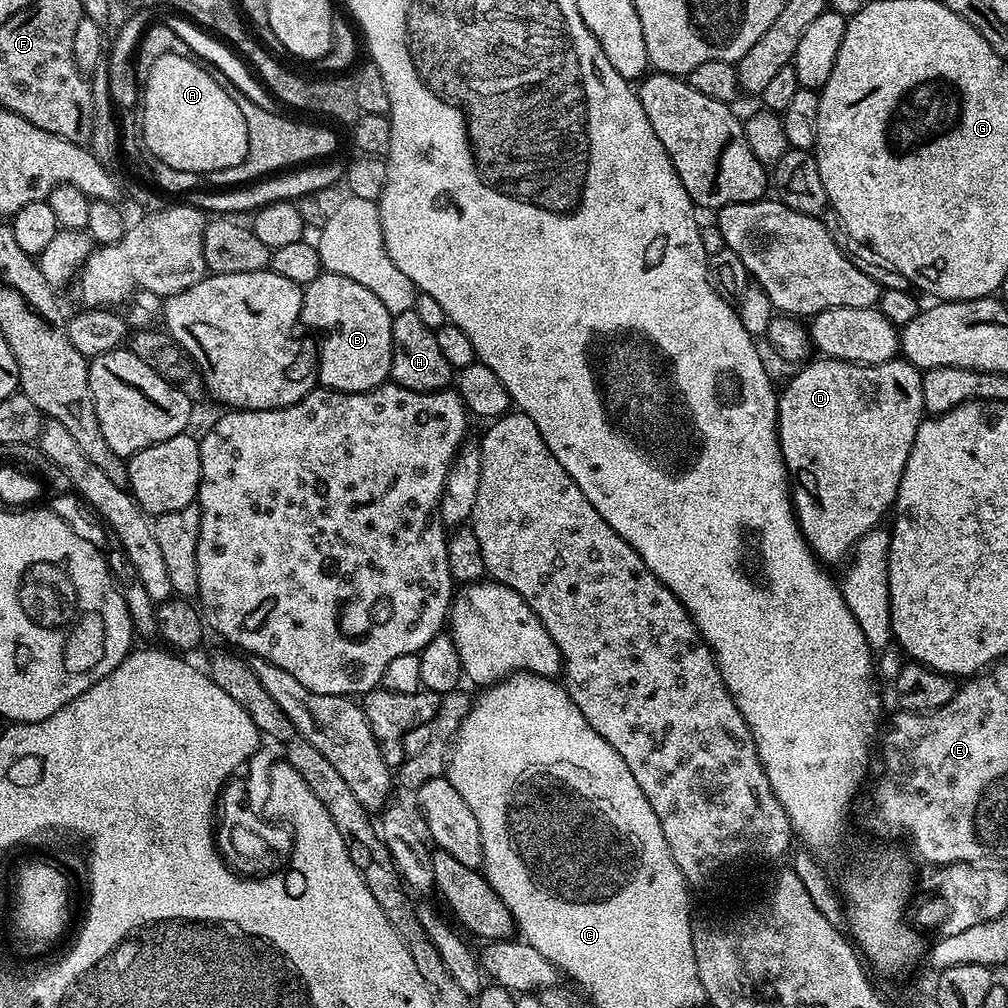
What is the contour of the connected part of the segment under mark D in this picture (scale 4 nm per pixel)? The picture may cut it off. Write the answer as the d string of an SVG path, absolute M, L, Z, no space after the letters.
M816 358L805 363L804 368L788 385L784 392L779 393L778 407L780 418L780 446L784 454L784 464L788 467L788 475L792 481L790 484L792 507L796 514L796 521L800 527L800 533L806 538L806 542L812 547L812 553L817 560L825 565L833 566L839 560L847 561L851 557L856 543L872 528L881 523L884 515L889 515L890 509L895 505L898 486L902 482L902 474L906 470L906 458L910 458L910 450L914 446L914 438L918 434L918 426L926 419L924 403L922 402L922 372L915 368L909 360L897 358L887 360L881 364L851 364L845 360L829 360Z

